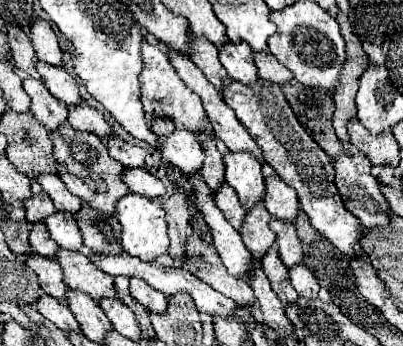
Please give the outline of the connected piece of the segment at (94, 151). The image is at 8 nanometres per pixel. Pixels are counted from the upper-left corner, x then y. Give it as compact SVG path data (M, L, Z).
M61 122L55 132L49 132L53 142L53 158L59 164L59 178L65 182L71 194L79 196L83 202L103 210L105 214L115 212L115 202L127 194L127 186L123 186L121 172L123 166L115 162L109 154L105 144L91 132L77 132L67 122Z

